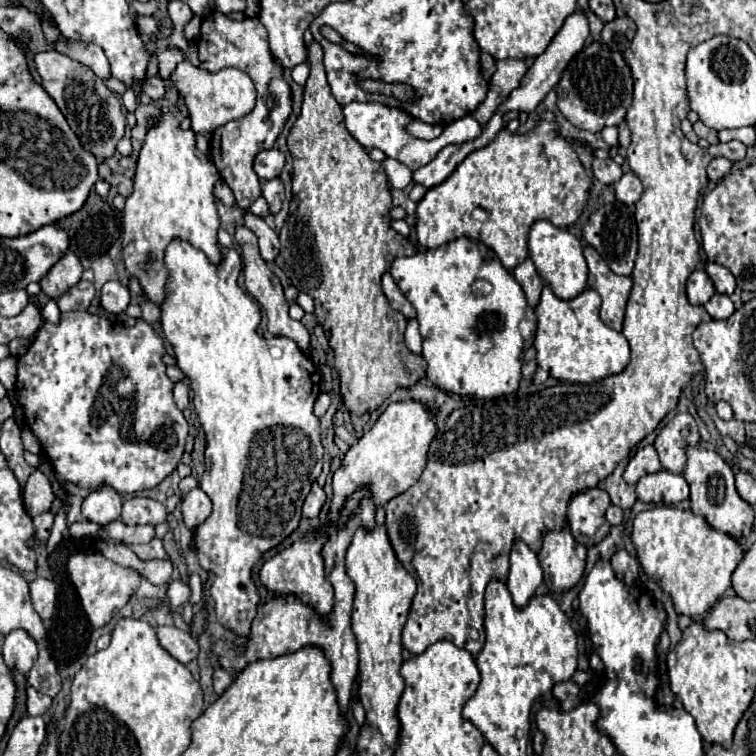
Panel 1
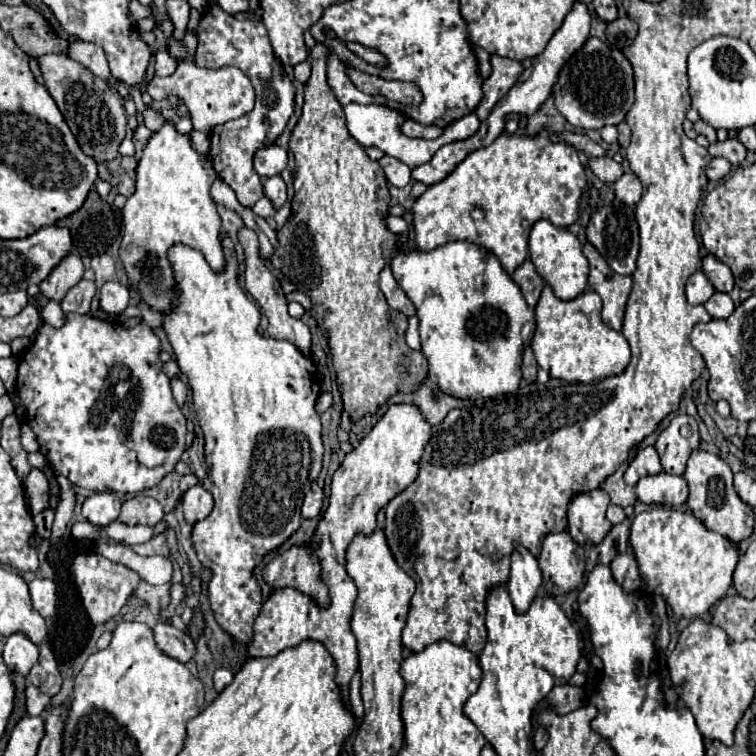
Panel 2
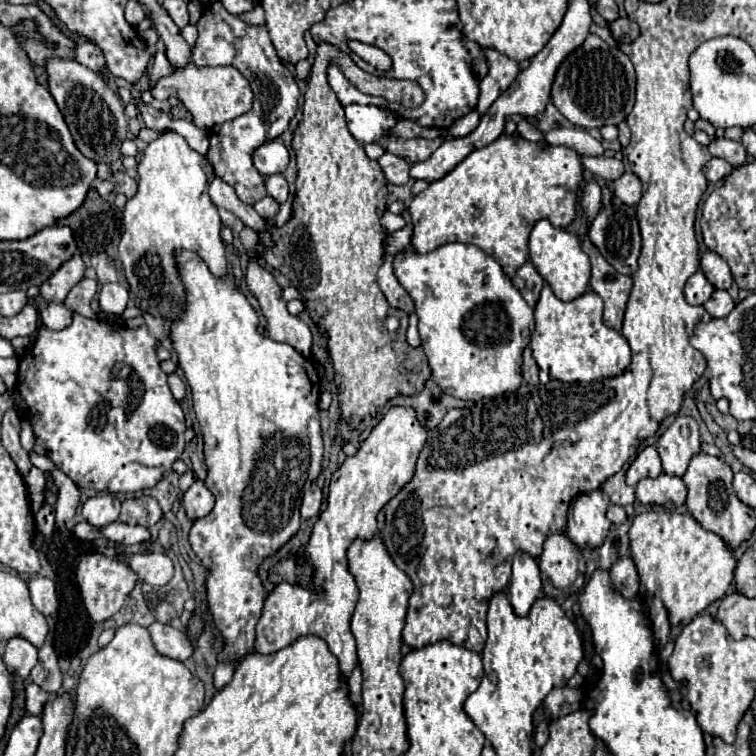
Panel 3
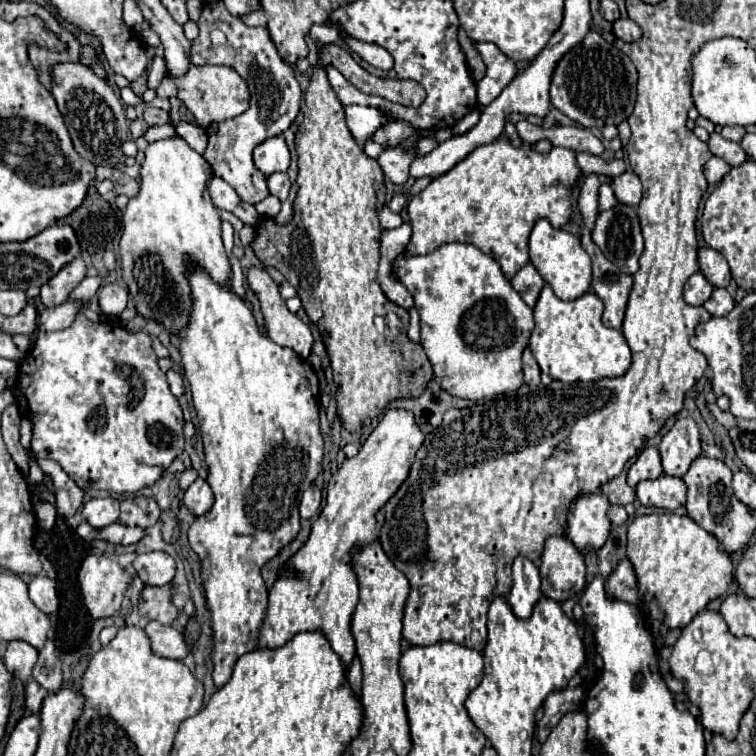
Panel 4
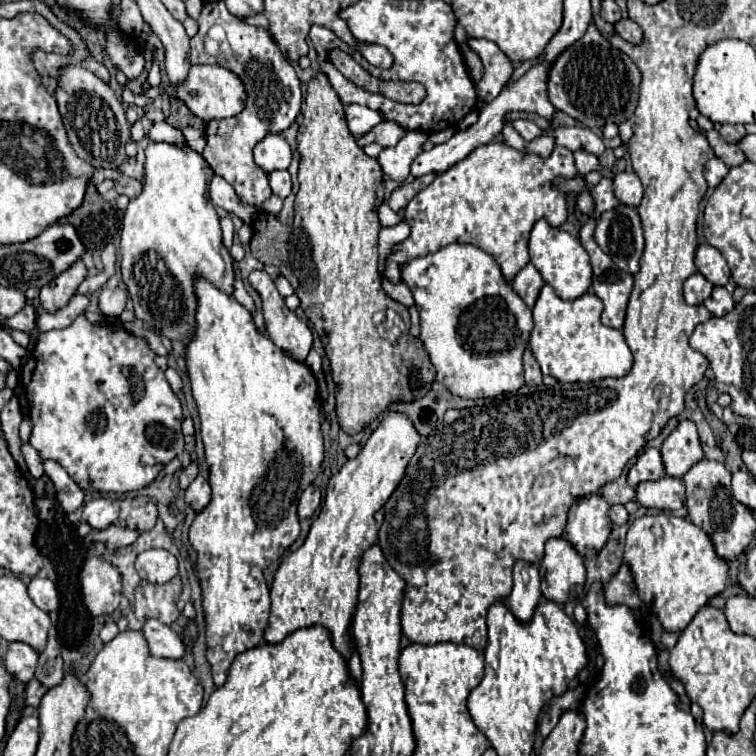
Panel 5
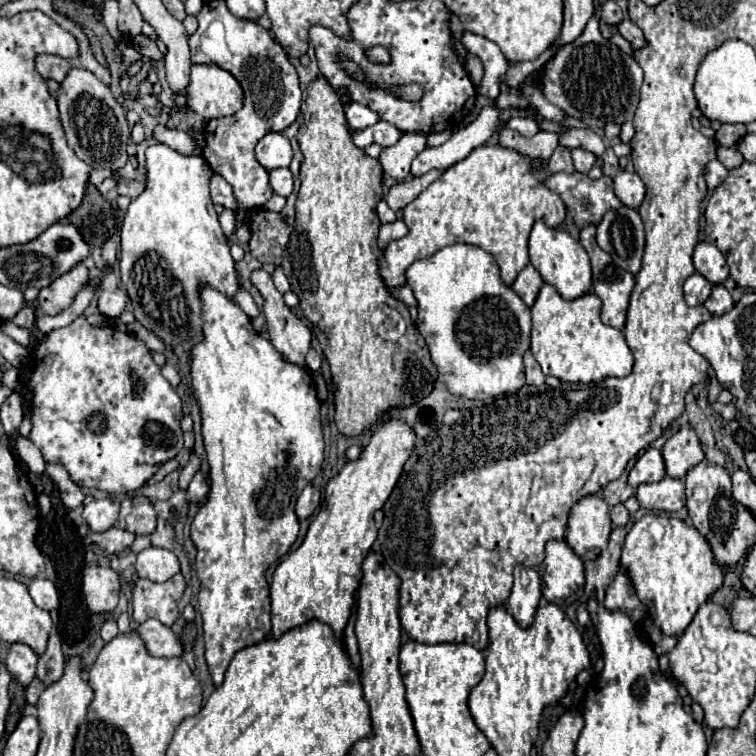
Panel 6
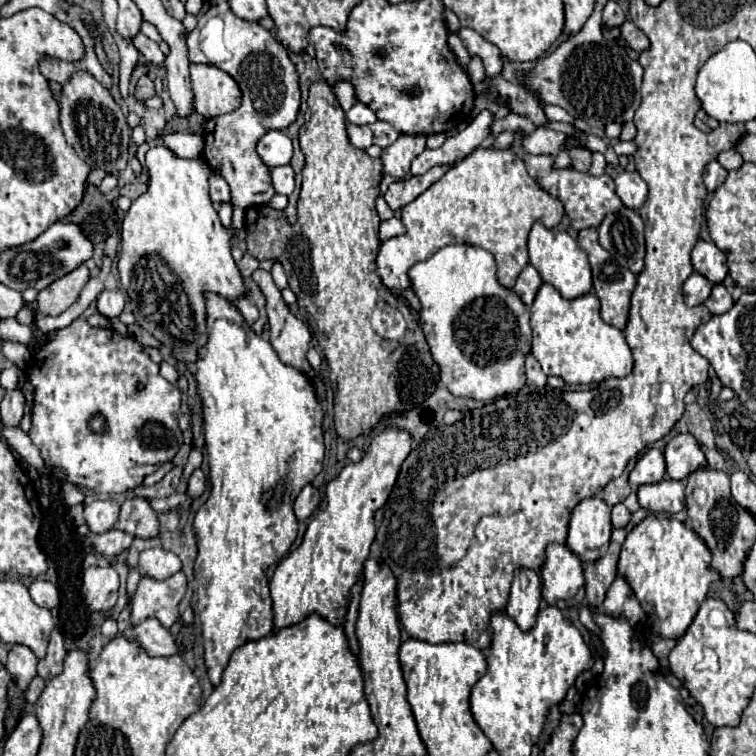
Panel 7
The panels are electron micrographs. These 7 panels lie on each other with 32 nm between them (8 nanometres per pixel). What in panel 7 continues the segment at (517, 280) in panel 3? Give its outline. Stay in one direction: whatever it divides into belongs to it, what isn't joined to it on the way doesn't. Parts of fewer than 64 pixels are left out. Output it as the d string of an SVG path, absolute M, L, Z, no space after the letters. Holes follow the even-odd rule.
M528 264L528 266L520 272L520 276L518 276L518 280L516 280L516 284L514 284L512 290L522 298L522 302L524 302L526 306L530 306L530 304L534 302L538 290L540 290L540 286L542 286L542 278L540 278L538 270L536 270L532 264Z

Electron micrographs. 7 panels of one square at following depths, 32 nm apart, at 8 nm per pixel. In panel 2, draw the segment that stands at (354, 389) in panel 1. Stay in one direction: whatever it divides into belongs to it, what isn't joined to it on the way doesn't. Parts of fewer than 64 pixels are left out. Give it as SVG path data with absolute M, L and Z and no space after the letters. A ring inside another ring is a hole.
M314 44L310 50L312 74L306 82L302 116L290 136L290 150L296 160L294 184L300 184L300 188L294 188L296 200L292 200L292 208L296 208L296 220L300 220L300 224L308 228L308 236L312 236L312 256L316 256L316 268L320 268L320 284L308 288L312 316L328 336L344 410L354 420L364 414L374 414L398 390L412 392L418 388L426 378L428 362L422 352L414 352L406 346L404 332L408 318L402 312L390 310L378 284L380 272L400 254L398 234L390 232L384 222L390 208L388 180L380 164L368 158L364 146L358 144L346 128L344 110L326 82L326 54L328 50L324 44Z

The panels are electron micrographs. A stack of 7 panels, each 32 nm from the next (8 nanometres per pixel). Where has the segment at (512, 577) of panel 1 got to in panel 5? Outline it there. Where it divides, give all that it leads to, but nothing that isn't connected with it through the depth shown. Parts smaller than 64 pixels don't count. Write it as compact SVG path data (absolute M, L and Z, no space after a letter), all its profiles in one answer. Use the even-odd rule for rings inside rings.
M516 560L516 564L514 564L514 586L512 586L510 596L506 598L510 612L522 622L530 620L540 596L542 596L542 592L540 592L538 568L530 562Z

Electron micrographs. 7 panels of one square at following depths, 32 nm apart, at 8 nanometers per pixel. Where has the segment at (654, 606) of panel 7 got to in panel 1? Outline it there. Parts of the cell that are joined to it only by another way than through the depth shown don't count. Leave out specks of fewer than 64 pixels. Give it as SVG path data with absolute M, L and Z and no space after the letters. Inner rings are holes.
M654 506L650 510L640 512L632 522L632 542L638 550L638 560L644 568L644 572L654 578L662 590L666 590L672 600L678 614L686 614L690 618L704 616L712 604L726 592L730 586L730 576L744 558L744 548L734 536L728 536L724 532L716 532L708 520L700 514L694 514L692 510L676 508L676 506Z

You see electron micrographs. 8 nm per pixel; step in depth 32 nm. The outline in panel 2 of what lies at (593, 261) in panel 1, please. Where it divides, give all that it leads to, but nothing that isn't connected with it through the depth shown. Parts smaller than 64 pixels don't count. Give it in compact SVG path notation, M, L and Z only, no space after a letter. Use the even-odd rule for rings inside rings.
M584 244L584 256L590 262L588 286L602 298L602 322L620 332L632 278L616 274L592 244Z

